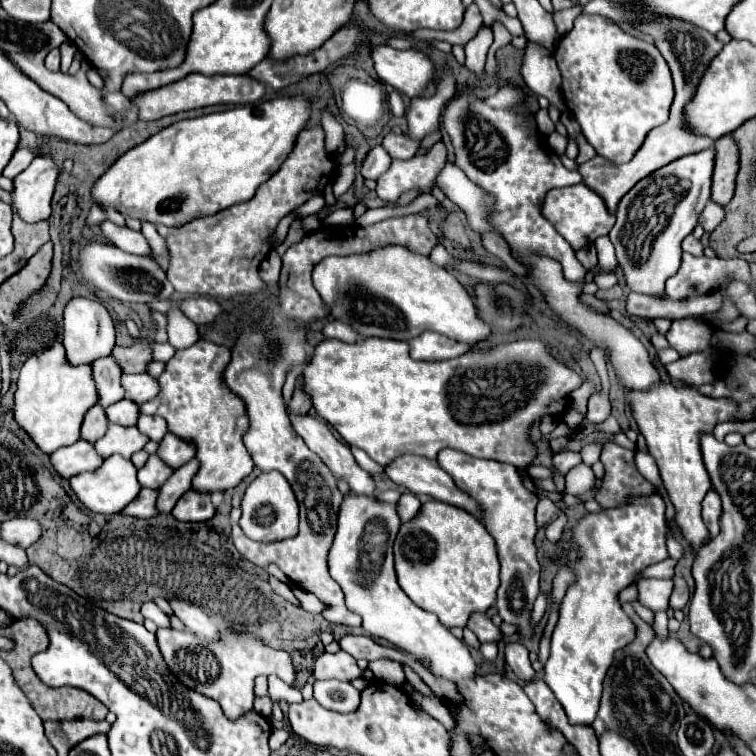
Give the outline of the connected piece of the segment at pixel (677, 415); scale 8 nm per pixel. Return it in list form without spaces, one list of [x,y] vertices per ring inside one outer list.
[[[658,382],[648,392],[628,392],[628,402],[632,406],[636,424],[648,442],[648,450],[658,464],[668,498],[676,508],[674,522],[696,556],[710,536],[700,516],[700,502],[710,490],[710,482],[700,458],[698,436],[700,430],[714,430],[718,422],[738,418],[738,406],[730,398],[710,398],[694,388],[676,388],[668,382]]]

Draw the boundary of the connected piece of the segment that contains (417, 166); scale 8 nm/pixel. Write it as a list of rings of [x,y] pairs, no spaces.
[[[442,142],[434,144],[422,156],[414,156],[410,160],[392,160],[390,170],[376,180],[378,198],[390,204],[410,188],[430,188],[444,162],[446,146]]]

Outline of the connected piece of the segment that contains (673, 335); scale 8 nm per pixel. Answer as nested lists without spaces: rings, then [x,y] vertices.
[[[682,318],[674,320],[666,338],[674,350],[678,350],[680,356],[700,352],[710,348],[710,336],[712,330],[706,322],[696,318]]]

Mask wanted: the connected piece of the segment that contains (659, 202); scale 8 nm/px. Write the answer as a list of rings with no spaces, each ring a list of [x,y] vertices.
[[[714,148],[696,154],[686,154],[654,174],[642,178],[620,200],[616,224],[610,230],[610,240],[616,248],[616,258],[624,270],[626,286],[632,292],[646,296],[666,296],[664,284],[674,276],[682,262],[682,240],[692,234],[698,224],[698,214],[710,200],[710,178],[714,168]]]

